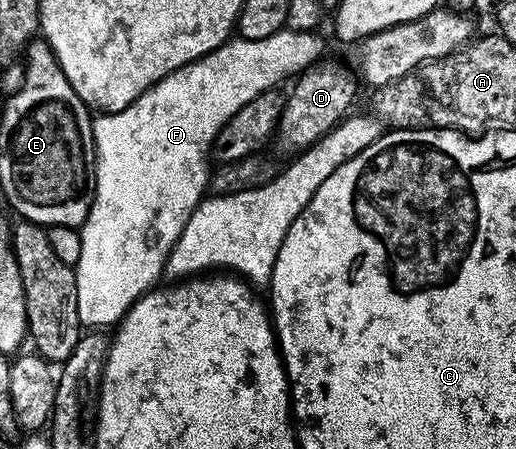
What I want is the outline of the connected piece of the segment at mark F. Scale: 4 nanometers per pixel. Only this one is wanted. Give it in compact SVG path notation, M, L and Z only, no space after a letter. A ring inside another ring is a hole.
M284 27L283 31L277 34L269 34L269 38L257 38L256 40L245 40L232 38L227 40L217 50L205 54L200 60L192 64L186 64L171 72L165 78L161 78L152 88L145 90L125 110L120 112L104 112L96 115L91 121L93 126L93 138L95 139L95 200L87 215L87 221L82 224L79 237L81 238L81 258L73 266L75 269L75 281L77 282L77 318L80 325L87 330L107 330L118 325L125 313L131 309L146 292L152 291L160 283L159 275L164 275L167 267L167 259L173 250L173 246L181 238L181 230L185 230L185 222L193 214L193 210L204 199L209 188L209 163L207 156L212 155L215 147L217 134L221 134L221 126L241 110L241 106L249 106L257 94L268 90L275 90L280 87L282 80L290 81L296 74L307 71L320 59L323 52L323 40L318 36L318 31L295 31Z

